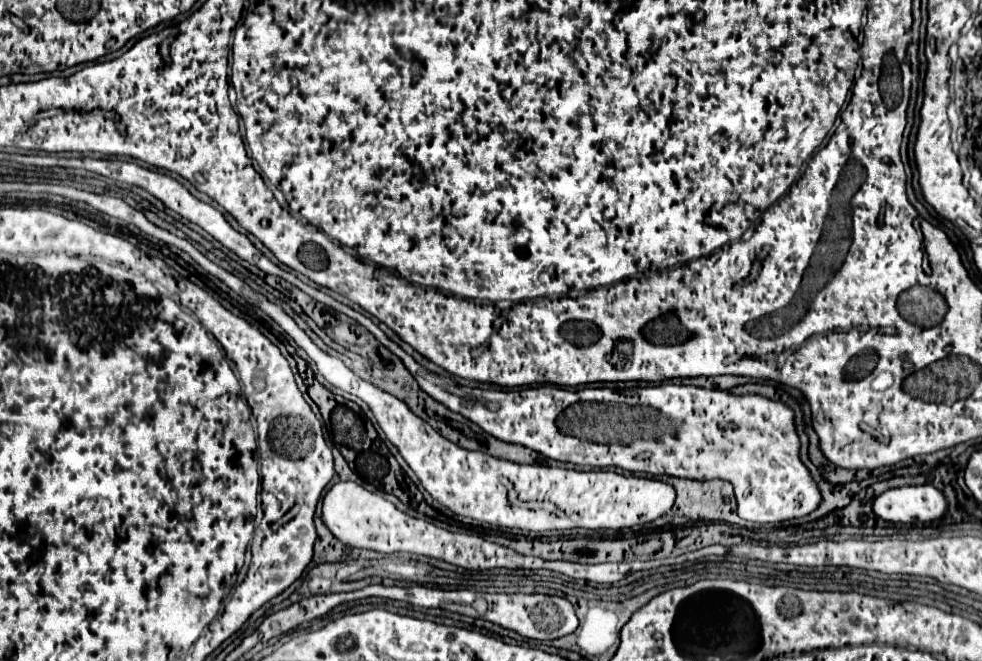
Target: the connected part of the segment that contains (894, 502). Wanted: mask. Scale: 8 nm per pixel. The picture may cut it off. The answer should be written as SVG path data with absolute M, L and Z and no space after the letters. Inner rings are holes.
M909 485L887 489L873 501L873 511L891 523L931 523L941 519L947 501L933 485Z

